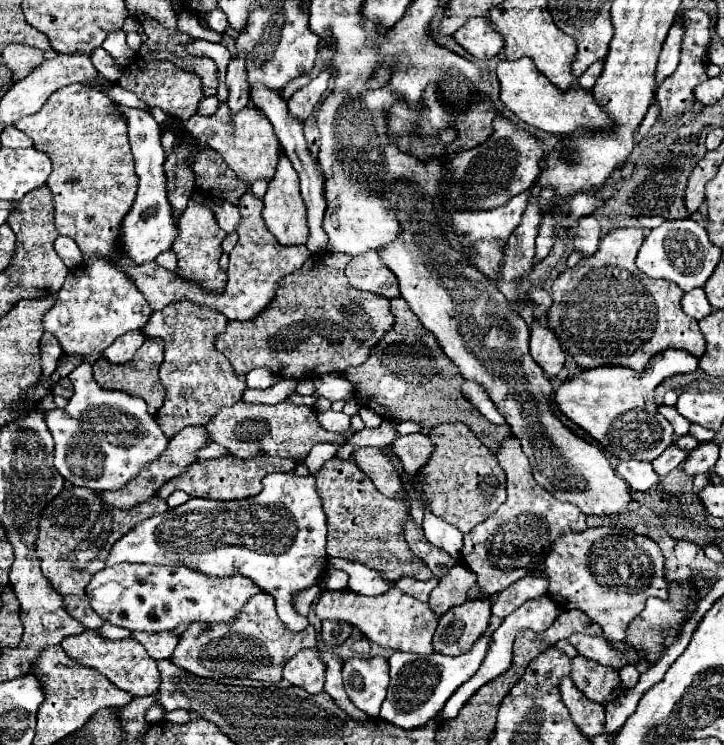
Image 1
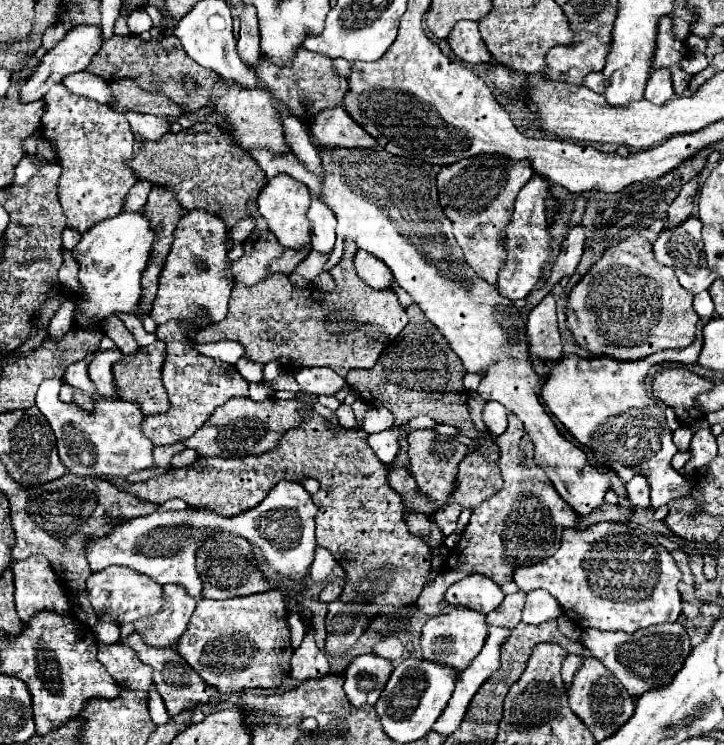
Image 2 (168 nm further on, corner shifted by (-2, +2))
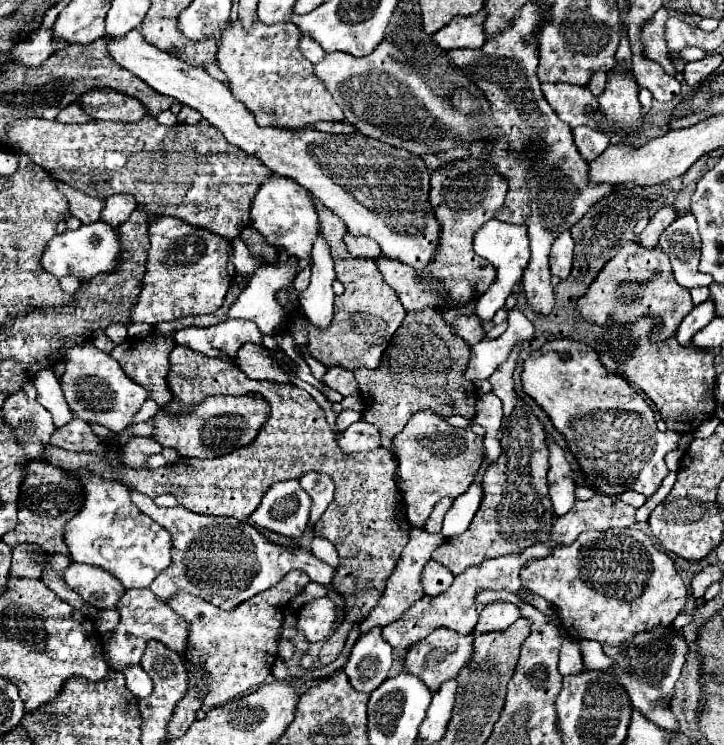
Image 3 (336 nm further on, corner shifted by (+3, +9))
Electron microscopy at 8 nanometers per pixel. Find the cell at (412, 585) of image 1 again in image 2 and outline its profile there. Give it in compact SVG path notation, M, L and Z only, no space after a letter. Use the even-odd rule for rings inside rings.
M509 417L507 431L501 433L495 443L501 451L499 467L503 489L473 509L469 525L463 529L461 539L453 547L445 569L419 595L417 607L421 613L441 613L448 605L445 601L447 589L467 575L481 573L499 585L503 585L503 581L513 581L511 573L515 573L519 565L533 565L535 561L551 557L559 549L561 531L565 527L573 527L575 521L579 521L575 509L571 509L571 505L567 505L567 501L555 493L549 477L535 465L533 443L529 441L523 423L517 417Z

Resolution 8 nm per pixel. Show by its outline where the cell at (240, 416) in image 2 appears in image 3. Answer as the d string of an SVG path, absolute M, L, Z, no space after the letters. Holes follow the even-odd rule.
M210 396L202 404L190 406L190 410L182 410L182 414L176 416L170 416L166 408L160 408L152 418L152 438L156 438L162 446L176 448L180 456L218 458L252 442L268 416L270 404L260 396Z

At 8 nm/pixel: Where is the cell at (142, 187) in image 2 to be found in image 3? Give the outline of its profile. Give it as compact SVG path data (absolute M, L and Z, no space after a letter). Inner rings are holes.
M114 194L106 200L106 206L100 214L100 220L110 224L110 226L120 226L122 222L128 220L128 216L136 210L136 202L132 196L124 196L124 194Z

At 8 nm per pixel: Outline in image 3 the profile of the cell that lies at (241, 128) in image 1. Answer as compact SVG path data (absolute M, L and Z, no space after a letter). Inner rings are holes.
M254 18L254 26L250 30L242 30L242 22L238 20L230 22L230 26L226 26L226 34L222 34L220 38L218 66L228 76L232 94L250 108L258 126L278 126L278 128L298 130L318 120L344 120L340 106L336 106L332 94L314 76L312 72L314 66L302 56L298 42L300 42L300 28L296 24L278 22L278 24L266 26L258 22L258 18Z

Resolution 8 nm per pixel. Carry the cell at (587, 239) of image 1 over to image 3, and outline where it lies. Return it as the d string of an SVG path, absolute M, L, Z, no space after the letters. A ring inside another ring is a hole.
M564 232L558 236L558 240L552 244L552 252L550 252L550 272L552 276L558 278L568 278L570 274L570 266L572 266L572 250L574 250L574 242L570 232Z

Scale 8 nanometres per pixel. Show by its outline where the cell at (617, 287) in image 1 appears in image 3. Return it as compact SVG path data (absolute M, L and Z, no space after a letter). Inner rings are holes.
M626 242L626 246L622 246L610 262L606 262L586 296L582 296L576 304L584 320L600 328L606 328L610 322L636 322L642 314L652 314L658 318L656 322L660 322L652 340L666 340L674 336L682 318L694 308L688 290L674 280L670 258L662 252L662 248L656 246L648 250L638 242Z

